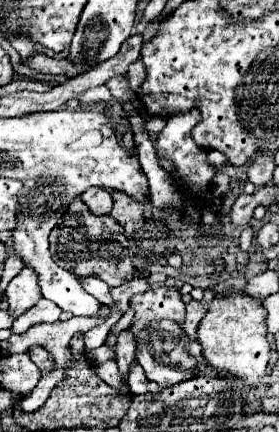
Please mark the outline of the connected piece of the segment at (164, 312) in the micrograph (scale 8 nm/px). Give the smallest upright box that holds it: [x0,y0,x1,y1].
[130,285,184,335]

